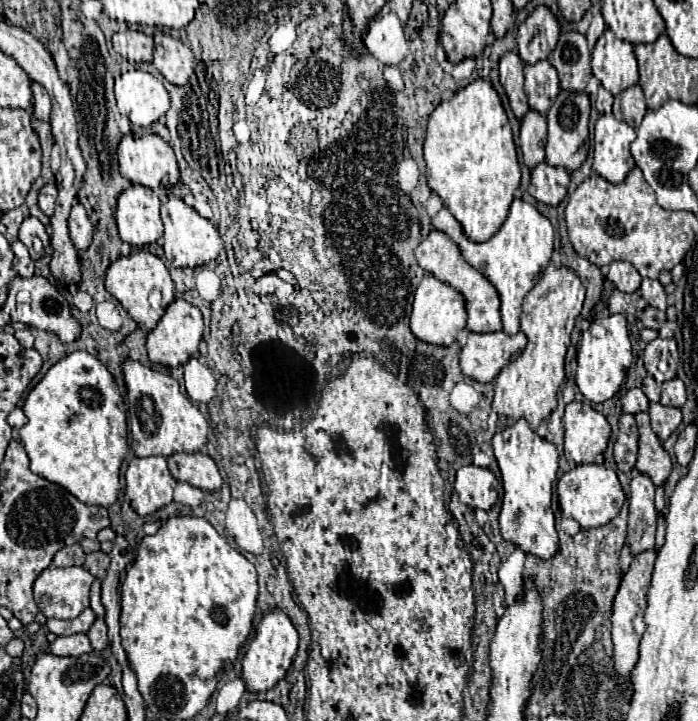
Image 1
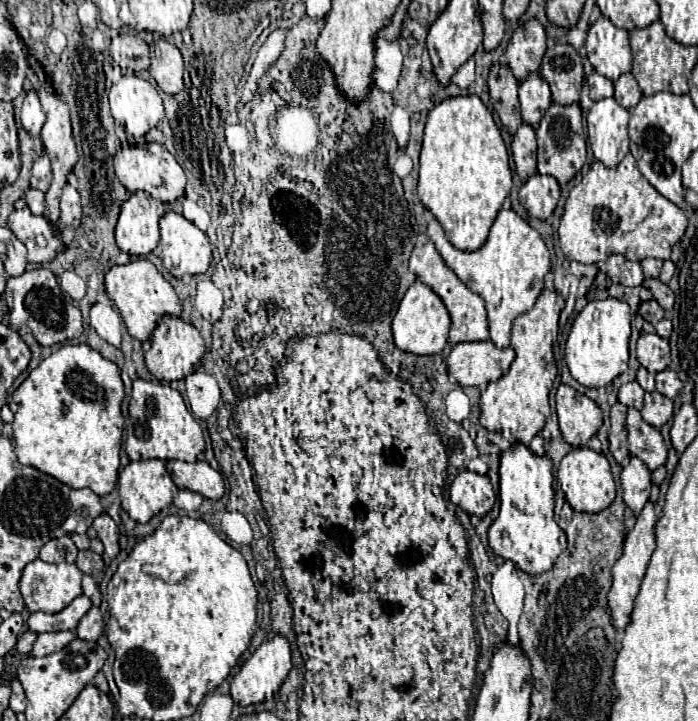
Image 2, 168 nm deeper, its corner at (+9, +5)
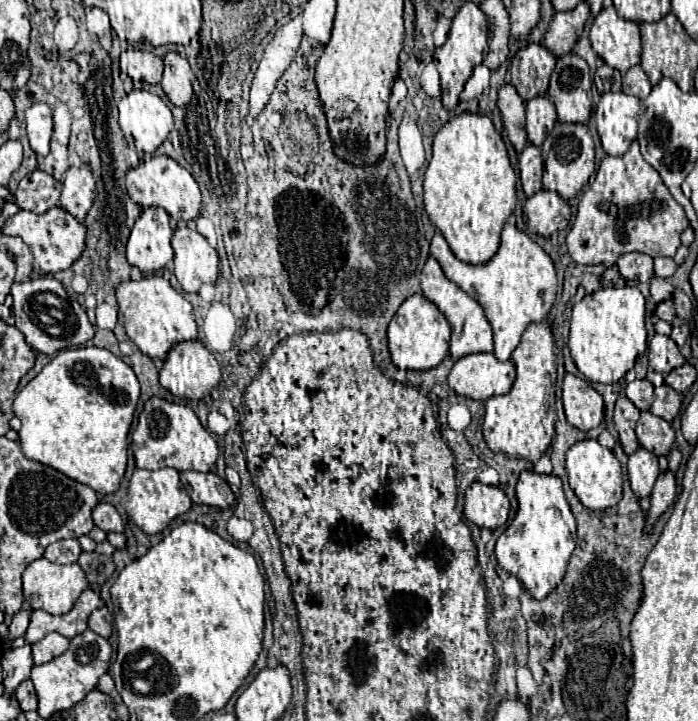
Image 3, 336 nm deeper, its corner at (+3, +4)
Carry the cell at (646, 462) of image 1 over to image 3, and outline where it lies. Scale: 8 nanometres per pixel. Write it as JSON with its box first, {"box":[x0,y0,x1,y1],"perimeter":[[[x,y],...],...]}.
{"box":[637,411,675,455],"perimeter":[[[641,411],[641,417],[637,421],[637,439],[639,445],[655,455],[669,455],[673,443],[675,443],[675,431],[671,425],[649,411]]]}

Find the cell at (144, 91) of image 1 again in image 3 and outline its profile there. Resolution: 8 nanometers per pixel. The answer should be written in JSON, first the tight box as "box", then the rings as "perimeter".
{"box":[119,89,173,153],"perimeter":[[[133,89],[119,101],[119,125],[123,129],[123,135],[133,139],[133,145],[143,153],[153,153],[169,135],[173,129],[173,115],[171,109],[163,103],[163,99],[155,93],[149,93],[145,89]]]}

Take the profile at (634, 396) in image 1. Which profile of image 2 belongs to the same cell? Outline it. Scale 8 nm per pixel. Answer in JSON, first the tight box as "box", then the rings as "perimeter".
{"box":[619,380,645,410],"perimeter":[[[635,380],[635,382],[627,382],[627,384],[623,384],[621,388],[619,388],[619,402],[621,404],[625,404],[625,406],[633,406],[633,408],[637,408],[637,410],[641,410],[643,408],[643,394],[645,394],[645,390],[639,386],[639,382]]]}

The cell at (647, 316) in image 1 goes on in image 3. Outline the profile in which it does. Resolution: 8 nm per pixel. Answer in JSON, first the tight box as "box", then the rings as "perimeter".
{"box":[655,301,675,323],"perimeter":[[[661,301],[661,303],[657,305],[657,309],[655,309],[655,315],[657,315],[659,319],[671,323],[671,321],[675,319],[675,305],[673,305],[673,301]]]}

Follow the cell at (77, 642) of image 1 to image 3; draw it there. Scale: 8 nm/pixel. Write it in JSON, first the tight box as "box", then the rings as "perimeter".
{"box":[32,633,69,665],"perimeter":[[[49,633],[42,640],[32,644],[32,656],[35,664],[40,665],[55,659],[59,653],[69,649],[69,639],[59,633]]]}

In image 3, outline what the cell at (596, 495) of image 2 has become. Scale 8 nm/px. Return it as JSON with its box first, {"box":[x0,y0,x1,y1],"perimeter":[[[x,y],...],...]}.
{"box":[565,439,621,511],"perimeter":[[[587,439],[587,441],[579,441],[575,443],[569,451],[567,451],[567,463],[565,463],[567,475],[569,475],[569,485],[575,491],[577,499],[591,511],[601,511],[601,509],[609,509],[615,507],[621,501],[621,465],[615,459],[615,455],[601,447],[597,441]]]}

